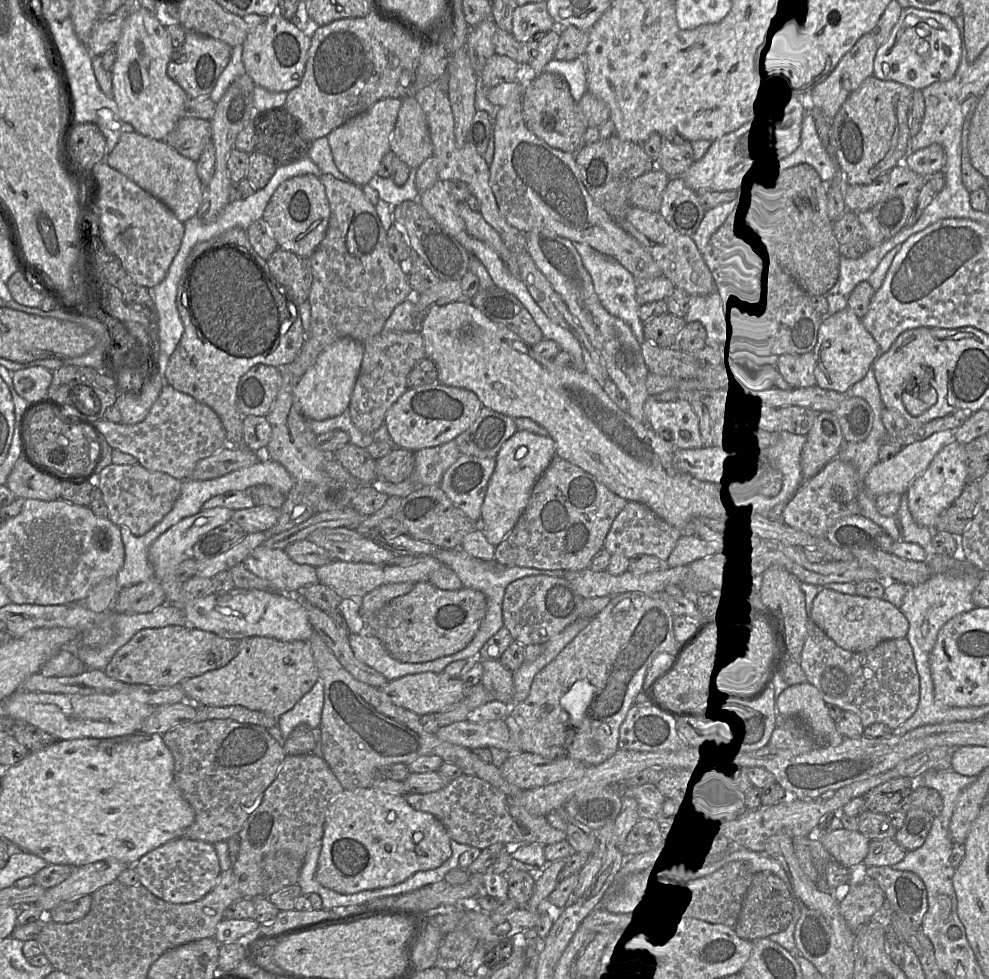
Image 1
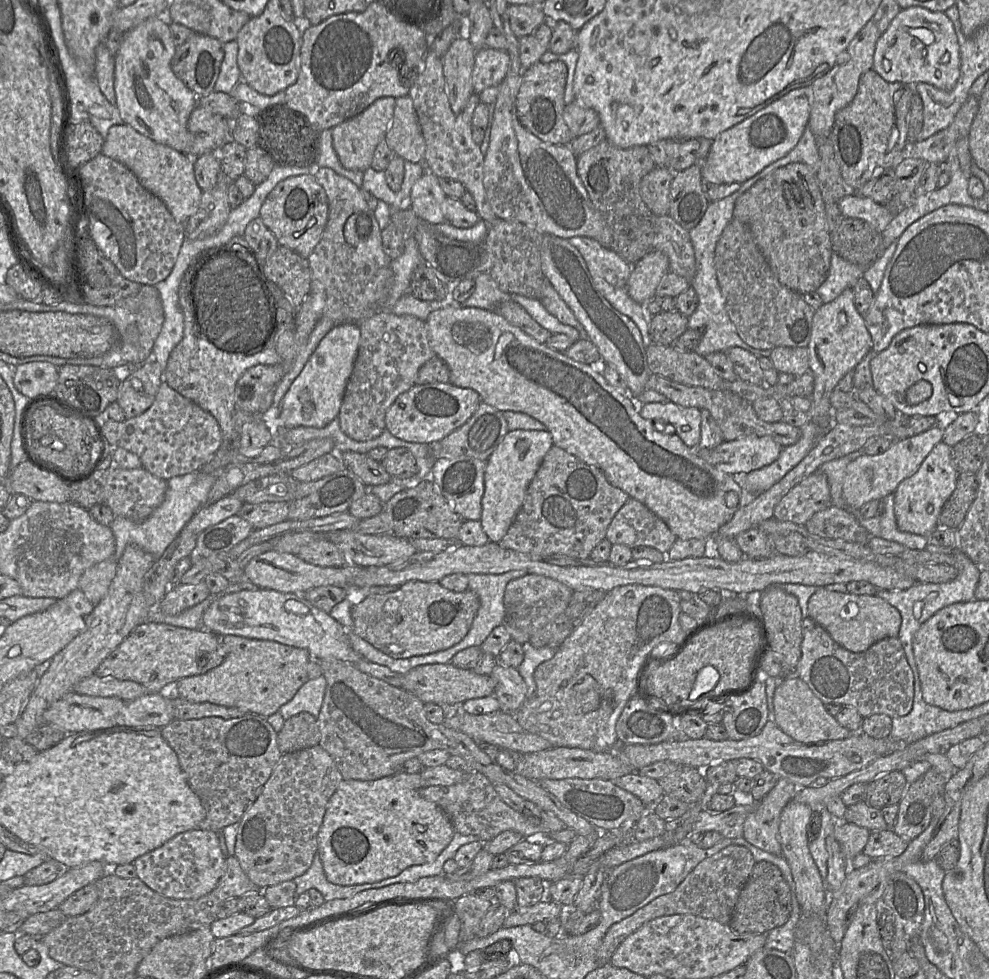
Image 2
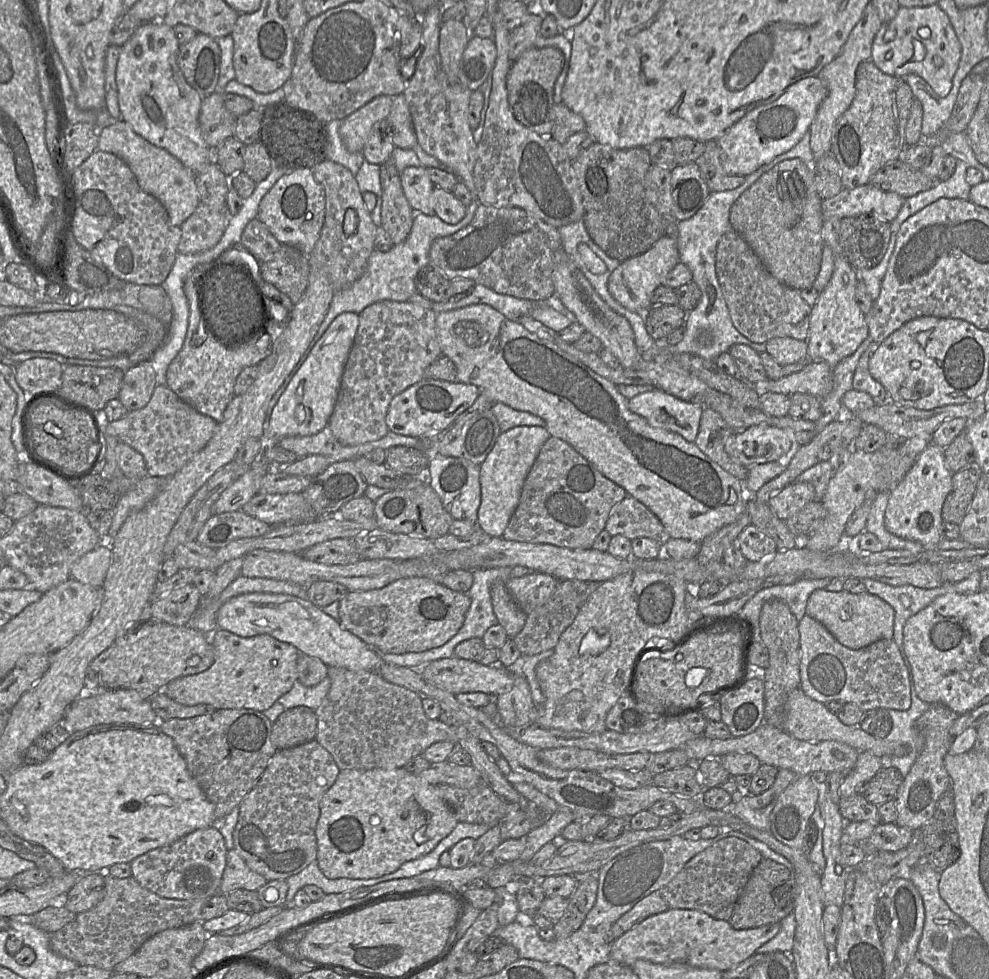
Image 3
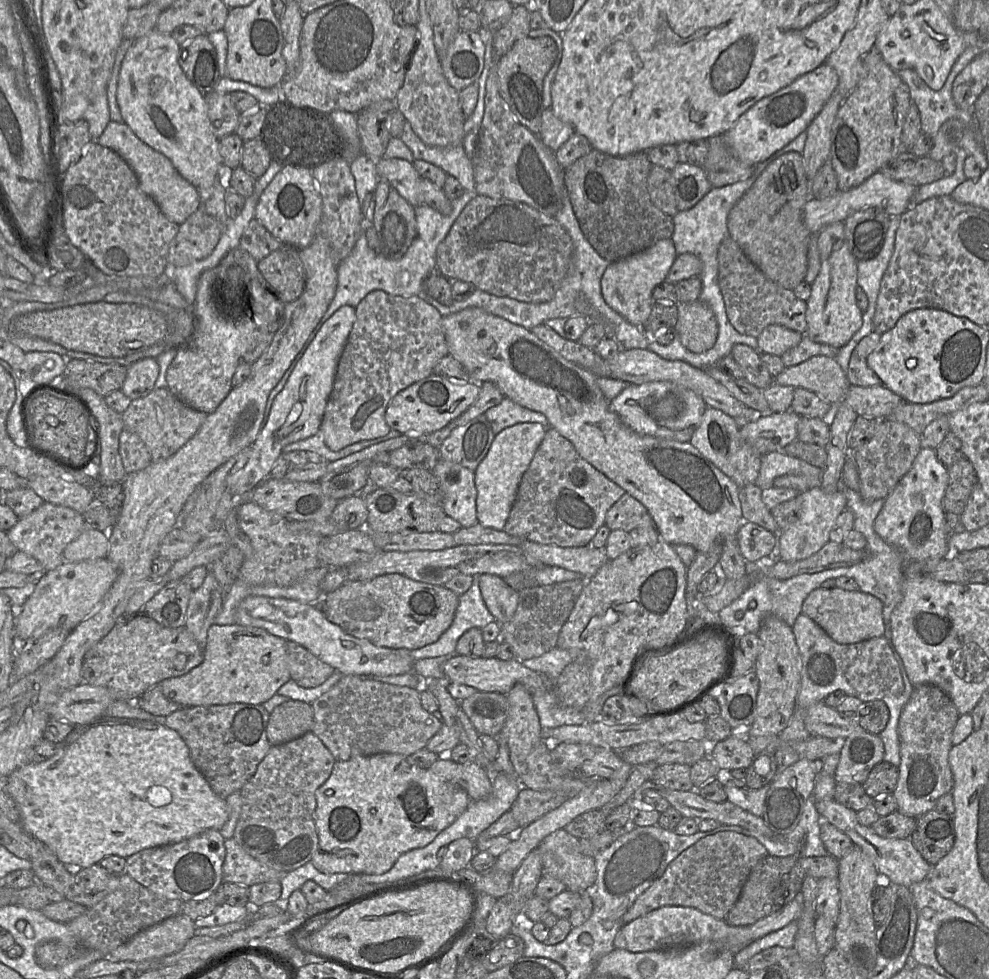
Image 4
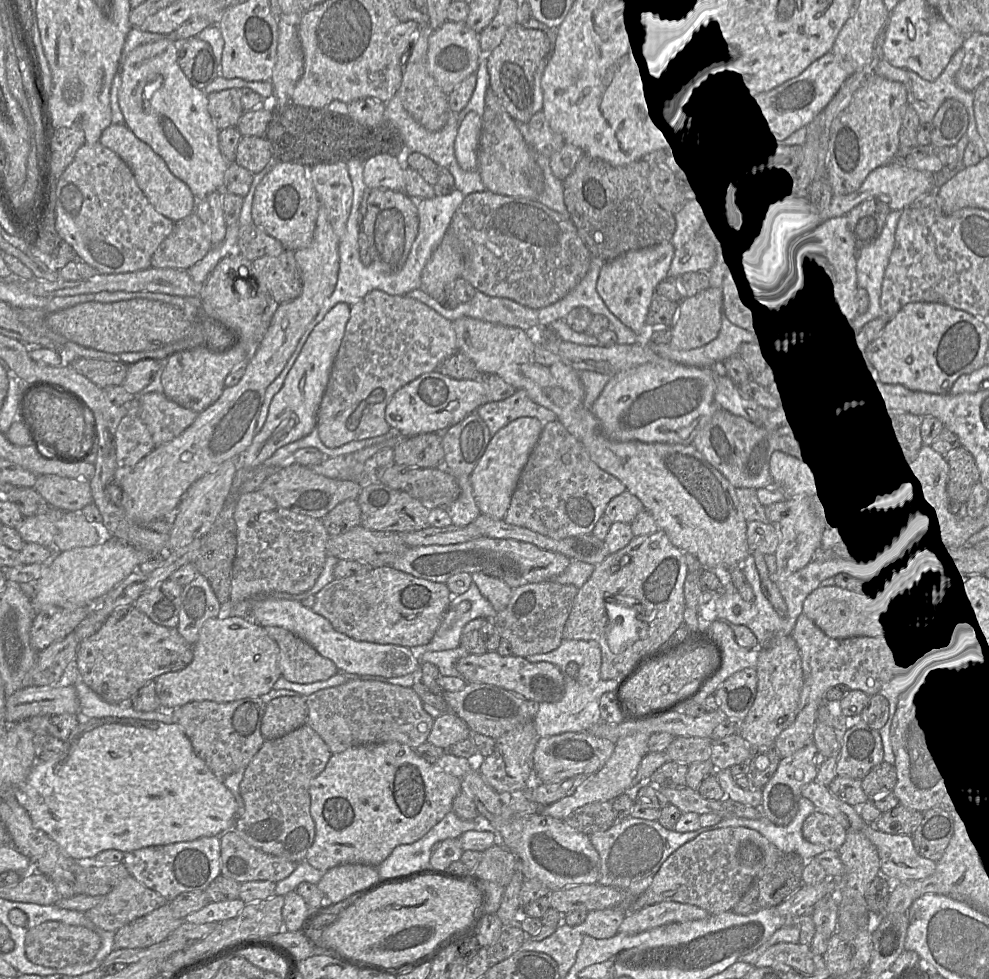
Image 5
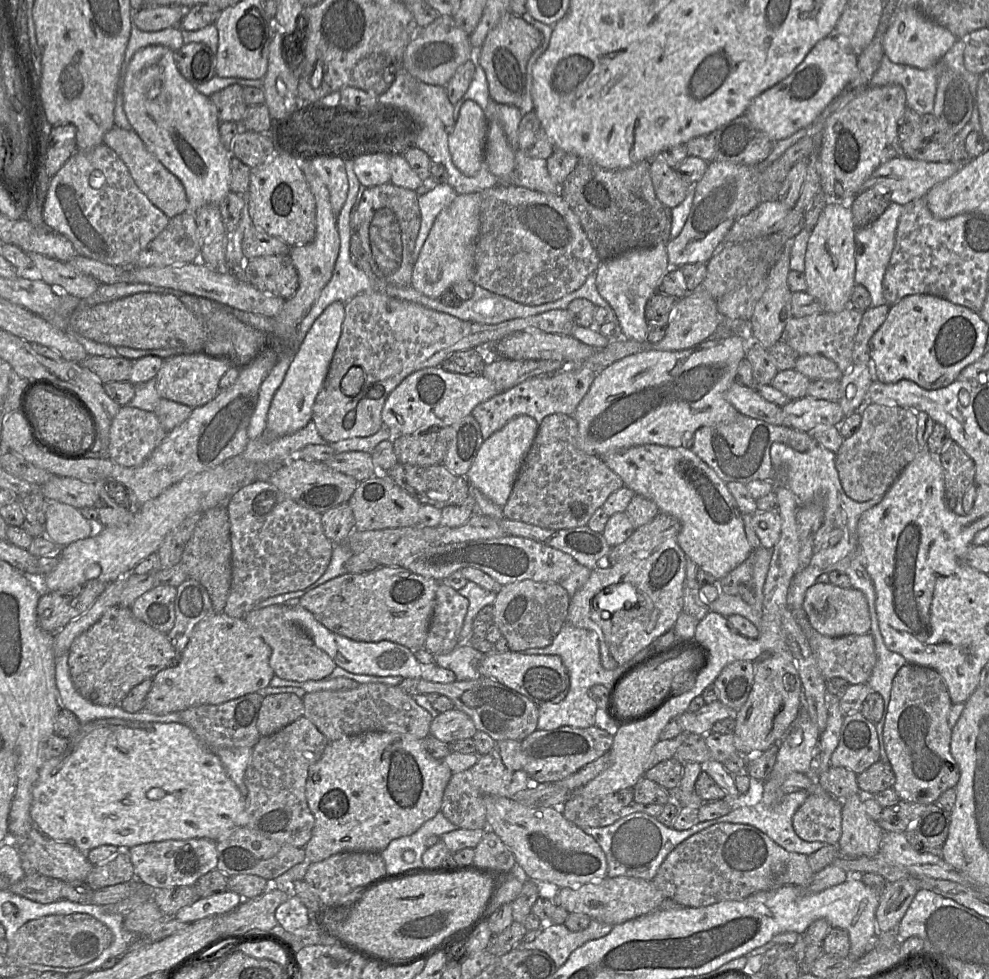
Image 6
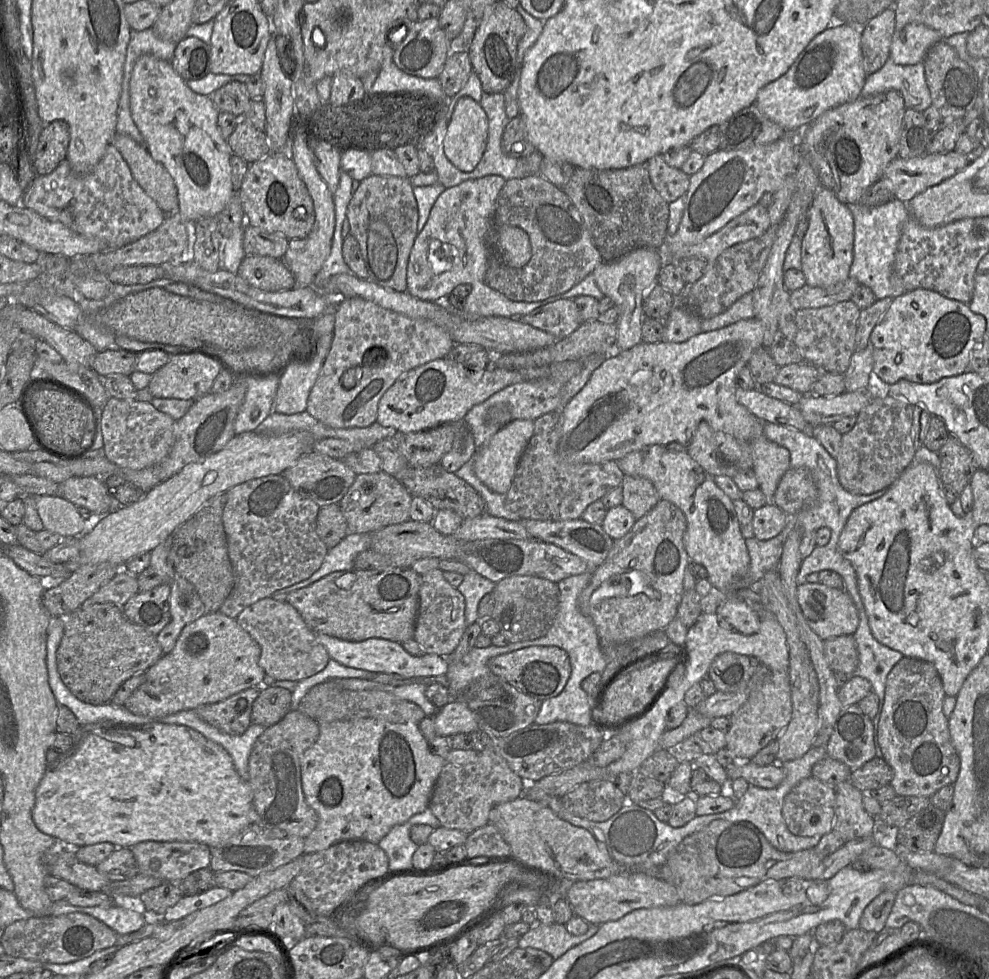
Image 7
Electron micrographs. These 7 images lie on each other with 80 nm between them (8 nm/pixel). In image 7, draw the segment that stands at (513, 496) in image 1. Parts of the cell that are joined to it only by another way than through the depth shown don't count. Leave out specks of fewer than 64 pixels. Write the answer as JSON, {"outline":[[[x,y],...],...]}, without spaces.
{"outline":[[[513,420],[496,432],[475,455],[474,472],[477,478],[490,490],[505,495],[511,487],[520,458],[534,431],[534,421]]]}

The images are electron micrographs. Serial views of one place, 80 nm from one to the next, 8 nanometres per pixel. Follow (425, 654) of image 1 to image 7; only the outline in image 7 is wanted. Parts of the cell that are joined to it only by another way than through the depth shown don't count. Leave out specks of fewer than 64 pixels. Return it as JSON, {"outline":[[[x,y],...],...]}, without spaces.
{"outline":[[[411,568],[336,571],[309,586],[290,592],[286,602],[301,615],[314,633],[345,641],[381,638],[402,644],[414,638],[419,608],[421,575]]]}

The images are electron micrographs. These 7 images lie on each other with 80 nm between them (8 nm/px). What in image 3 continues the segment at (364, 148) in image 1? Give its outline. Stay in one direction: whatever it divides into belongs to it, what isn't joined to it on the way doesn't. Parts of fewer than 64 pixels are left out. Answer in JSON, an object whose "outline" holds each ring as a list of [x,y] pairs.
{"outline":[[[379,95],[341,120],[339,133],[349,152],[362,153],[373,127],[388,118],[393,100],[394,96]]]}

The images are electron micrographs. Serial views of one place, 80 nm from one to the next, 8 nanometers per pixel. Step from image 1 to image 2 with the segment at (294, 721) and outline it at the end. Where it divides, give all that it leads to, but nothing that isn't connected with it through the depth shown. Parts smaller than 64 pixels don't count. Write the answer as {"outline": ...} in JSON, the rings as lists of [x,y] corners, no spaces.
{"outline":[[[325,677],[308,680],[296,692],[294,697],[279,709],[284,720],[300,712],[309,712],[316,718],[320,713],[326,690]]]}

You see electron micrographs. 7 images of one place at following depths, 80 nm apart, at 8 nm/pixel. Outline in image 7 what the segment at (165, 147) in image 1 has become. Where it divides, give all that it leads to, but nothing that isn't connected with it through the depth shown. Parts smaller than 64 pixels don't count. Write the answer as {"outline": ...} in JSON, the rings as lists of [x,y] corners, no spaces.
{"outline":[[[115,133],[111,144],[120,152],[134,180],[165,214],[178,213],[177,188],[172,176],[156,162],[145,145],[127,135]]]}

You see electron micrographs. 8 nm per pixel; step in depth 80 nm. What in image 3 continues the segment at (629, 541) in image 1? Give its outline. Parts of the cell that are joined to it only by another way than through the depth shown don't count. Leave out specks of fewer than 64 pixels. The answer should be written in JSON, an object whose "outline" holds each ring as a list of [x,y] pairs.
{"outline":[[[631,495],[611,509],[605,529],[611,537],[623,535],[630,541],[644,537],[664,545],[670,539],[659,518]]]}

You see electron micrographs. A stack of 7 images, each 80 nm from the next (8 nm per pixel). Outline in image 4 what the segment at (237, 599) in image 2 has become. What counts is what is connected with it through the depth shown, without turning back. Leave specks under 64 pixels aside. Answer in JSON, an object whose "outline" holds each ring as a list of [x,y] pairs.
{"outline":[[[248,596],[235,614],[235,624],[262,628],[269,633],[293,641],[343,675],[401,675],[415,672],[415,660],[409,649],[376,646],[366,639],[356,638],[330,622],[322,611],[310,604],[285,598]]]}

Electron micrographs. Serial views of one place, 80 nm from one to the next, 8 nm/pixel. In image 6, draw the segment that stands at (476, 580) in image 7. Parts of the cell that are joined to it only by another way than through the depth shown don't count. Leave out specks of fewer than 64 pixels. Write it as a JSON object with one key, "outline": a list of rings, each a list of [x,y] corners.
{"outline":[[[468,581],[457,592],[468,600],[468,609],[460,633],[459,645],[470,645],[472,626],[476,615],[484,606],[493,605],[496,594],[471,581]]]}

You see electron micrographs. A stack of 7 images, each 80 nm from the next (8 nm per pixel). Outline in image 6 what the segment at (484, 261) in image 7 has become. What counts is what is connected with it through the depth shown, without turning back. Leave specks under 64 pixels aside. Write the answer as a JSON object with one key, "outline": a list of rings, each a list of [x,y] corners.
{"outline":[[[480,193],[458,194],[436,217],[413,265],[411,286],[433,299],[458,282],[471,280],[475,268],[475,247],[480,228]]]}

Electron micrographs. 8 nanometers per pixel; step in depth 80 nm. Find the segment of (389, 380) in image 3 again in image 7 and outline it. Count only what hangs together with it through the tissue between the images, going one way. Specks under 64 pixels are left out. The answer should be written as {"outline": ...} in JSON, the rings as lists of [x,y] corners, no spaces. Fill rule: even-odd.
{"outline":[[[341,298],[334,308],[332,346],[310,391],[306,409],[315,419],[332,428],[371,426],[377,421],[381,397],[399,377],[427,362],[447,357],[455,345],[449,333],[432,321],[413,319],[363,298]],[[559,299],[547,303],[515,319],[546,331],[557,338],[570,336],[582,323],[573,299]]]}

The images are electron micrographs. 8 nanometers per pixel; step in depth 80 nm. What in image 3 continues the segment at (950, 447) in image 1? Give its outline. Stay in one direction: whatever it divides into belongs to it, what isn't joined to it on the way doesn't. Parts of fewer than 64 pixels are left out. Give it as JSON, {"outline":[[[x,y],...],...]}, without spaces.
{"outline":[[[930,444],[916,459],[901,482],[890,492],[885,511],[886,529],[903,539],[936,549],[943,537],[942,506],[952,491],[953,473],[945,464],[944,448]]]}

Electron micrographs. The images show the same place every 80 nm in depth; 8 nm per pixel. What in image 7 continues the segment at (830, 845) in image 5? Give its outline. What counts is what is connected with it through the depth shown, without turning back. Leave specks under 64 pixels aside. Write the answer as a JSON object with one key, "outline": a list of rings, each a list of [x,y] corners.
{"outline":[[[812,775],[785,796],[782,815],[794,835],[823,836],[833,830],[835,803],[834,789]]]}

